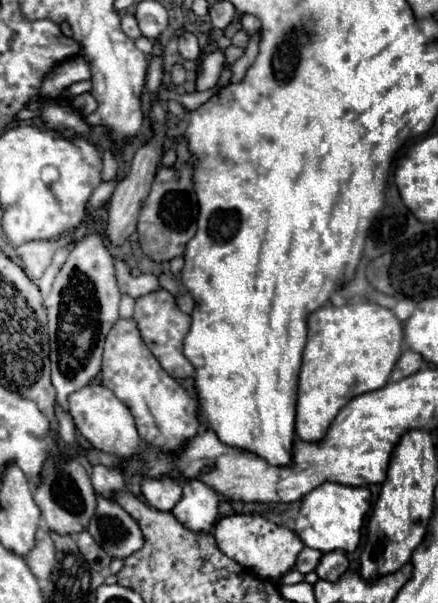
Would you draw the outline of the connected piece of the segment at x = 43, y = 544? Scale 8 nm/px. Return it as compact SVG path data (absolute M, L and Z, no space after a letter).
M37 530L35 548L27 552L25 562L31 568L31 572L41 580L45 580L51 574L51 568L55 566L55 546L45 530Z

